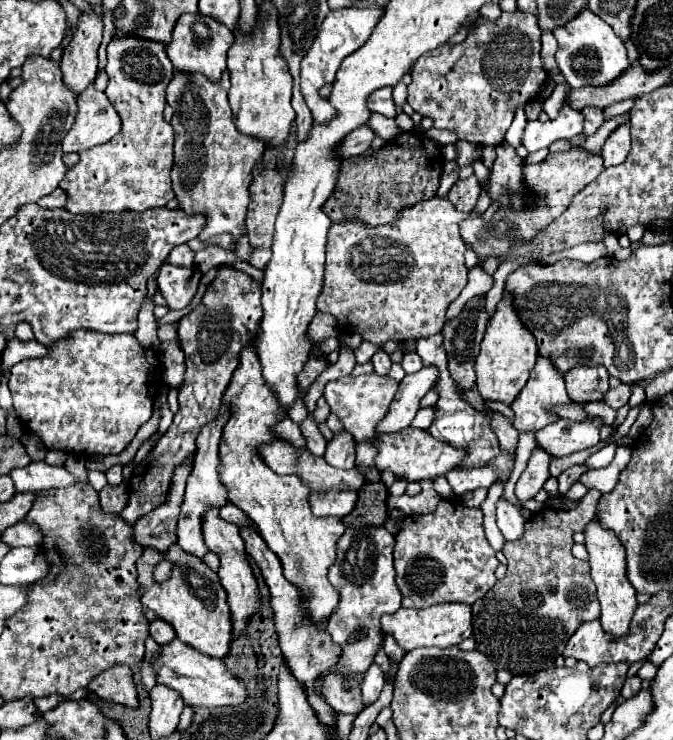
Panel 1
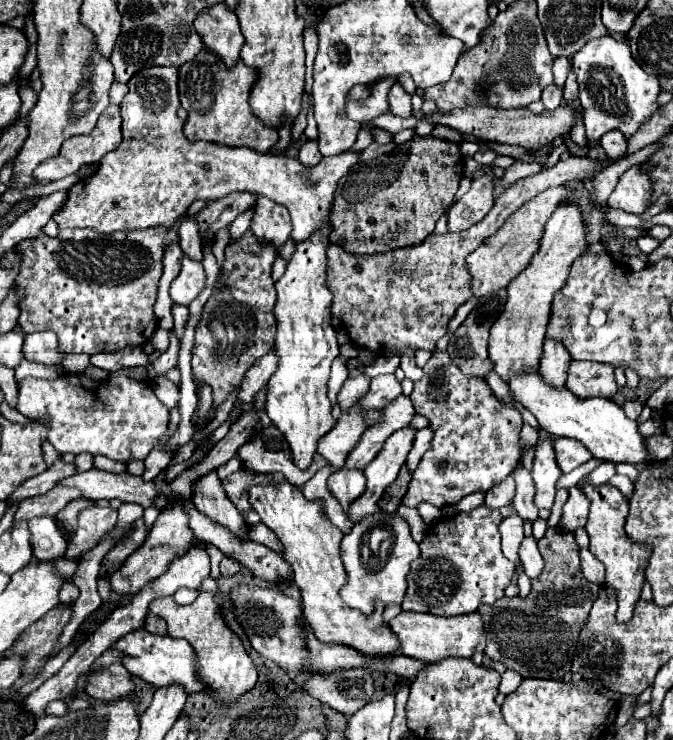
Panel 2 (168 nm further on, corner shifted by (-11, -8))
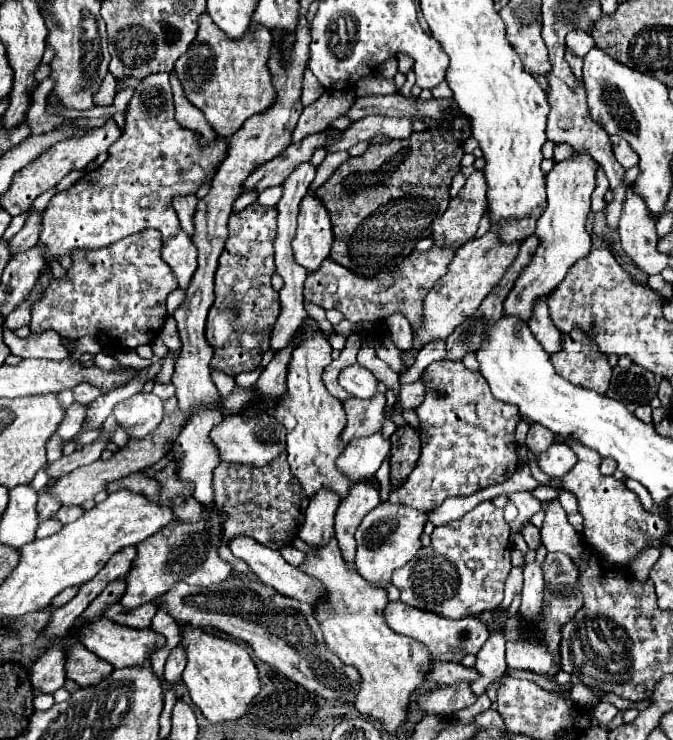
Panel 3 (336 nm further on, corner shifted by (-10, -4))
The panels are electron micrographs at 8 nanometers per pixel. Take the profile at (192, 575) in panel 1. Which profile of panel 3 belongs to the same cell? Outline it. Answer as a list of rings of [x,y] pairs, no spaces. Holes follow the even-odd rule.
[[[189,624],[181,628],[181,640],[187,652],[183,682],[191,694],[191,700],[199,706],[201,714],[213,724],[239,720],[239,716],[247,712],[251,700],[261,690],[257,666],[249,656],[247,648],[235,640],[207,634],[205,630],[193,628]]]

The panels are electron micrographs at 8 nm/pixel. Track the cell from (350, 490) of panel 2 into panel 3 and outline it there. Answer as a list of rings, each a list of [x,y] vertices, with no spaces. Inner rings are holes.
[[[381,430],[371,436],[355,438],[337,458],[337,466],[351,478],[351,482],[361,482],[363,478],[369,478],[379,470],[381,462],[389,454],[389,448],[389,440],[383,438]]]

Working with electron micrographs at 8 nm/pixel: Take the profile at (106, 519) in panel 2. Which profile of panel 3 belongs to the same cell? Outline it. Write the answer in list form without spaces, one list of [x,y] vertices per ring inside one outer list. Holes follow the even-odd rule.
[[[61,506],[59,512],[55,512],[55,516],[51,516],[51,518],[61,524],[69,524],[69,522],[77,520],[81,514],[83,514],[81,506]]]

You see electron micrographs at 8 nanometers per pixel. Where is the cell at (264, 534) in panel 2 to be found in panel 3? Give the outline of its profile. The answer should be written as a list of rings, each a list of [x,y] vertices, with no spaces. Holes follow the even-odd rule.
[[[285,546],[283,550],[281,550],[281,556],[291,564],[291,566],[295,566],[295,568],[299,568],[301,566],[301,562],[303,562],[303,552],[301,550],[297,550],[297,548],[293,548],[293,546]]]

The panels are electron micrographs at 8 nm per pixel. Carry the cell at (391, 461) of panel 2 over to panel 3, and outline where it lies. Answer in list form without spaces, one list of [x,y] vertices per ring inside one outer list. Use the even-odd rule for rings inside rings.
[[[353,484],[349,496],[343,500],[335,514],[335,538],[347,560],[347,566],[355,570],[355,528],[361,524],[363,516],[379,506],[379,490],[371,488],[369,484]]]

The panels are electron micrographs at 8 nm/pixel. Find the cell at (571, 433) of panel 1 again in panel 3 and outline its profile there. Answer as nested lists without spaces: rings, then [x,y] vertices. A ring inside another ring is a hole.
[[[553,444],[547,452],[543,452],[543,456],[537,458],[537,466],[541,472],[549,474],[551,478],[561,478],[565,472],[569,472],[575,464],[577,456],[575,452],[565,446],[565,444]]]

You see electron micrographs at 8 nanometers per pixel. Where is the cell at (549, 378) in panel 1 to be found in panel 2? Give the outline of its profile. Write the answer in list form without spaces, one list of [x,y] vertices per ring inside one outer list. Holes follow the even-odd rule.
[[[546,338],[544,340],[544,356],[540,360],[540,374],[546,384],[552,388],[564,388],[566,386],[566,374],[568,374],[568,364],[570,356],[564,344]]]

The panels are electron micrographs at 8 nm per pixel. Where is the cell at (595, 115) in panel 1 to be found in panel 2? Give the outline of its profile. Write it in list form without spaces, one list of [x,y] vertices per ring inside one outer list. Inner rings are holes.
[[[610,130],[600,138],[600,146],[604,148],[608,158],[620,158],[626,152],[626,138],[622,132]]]

